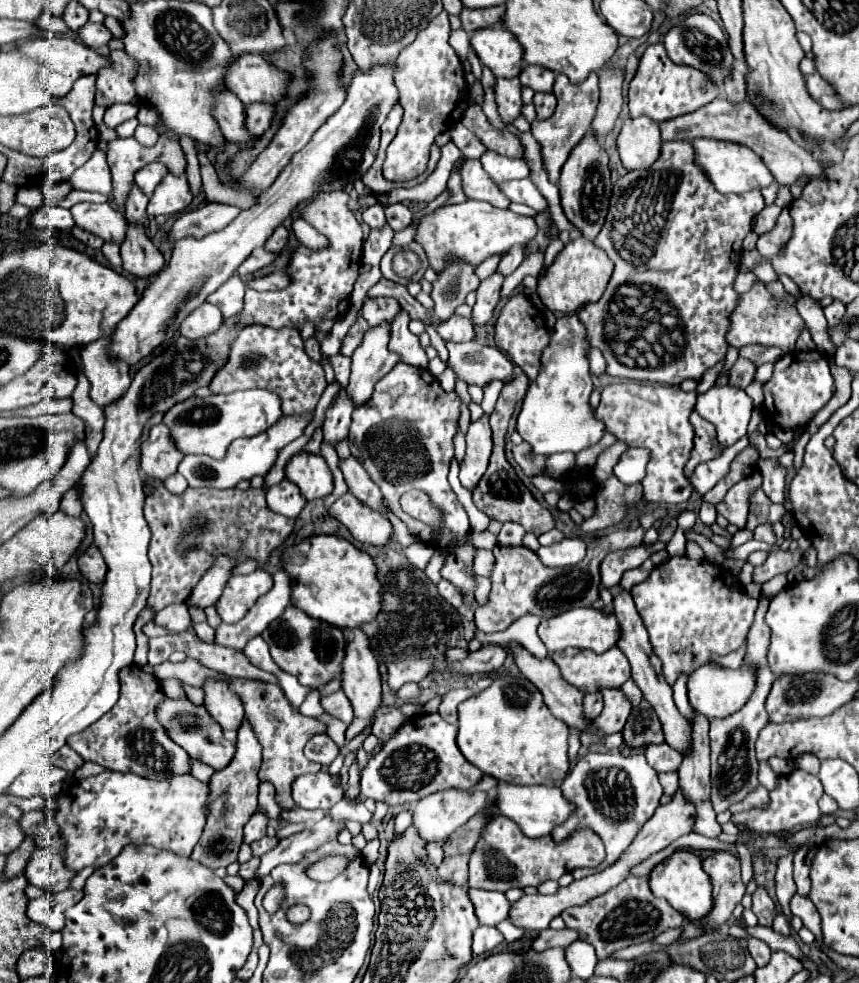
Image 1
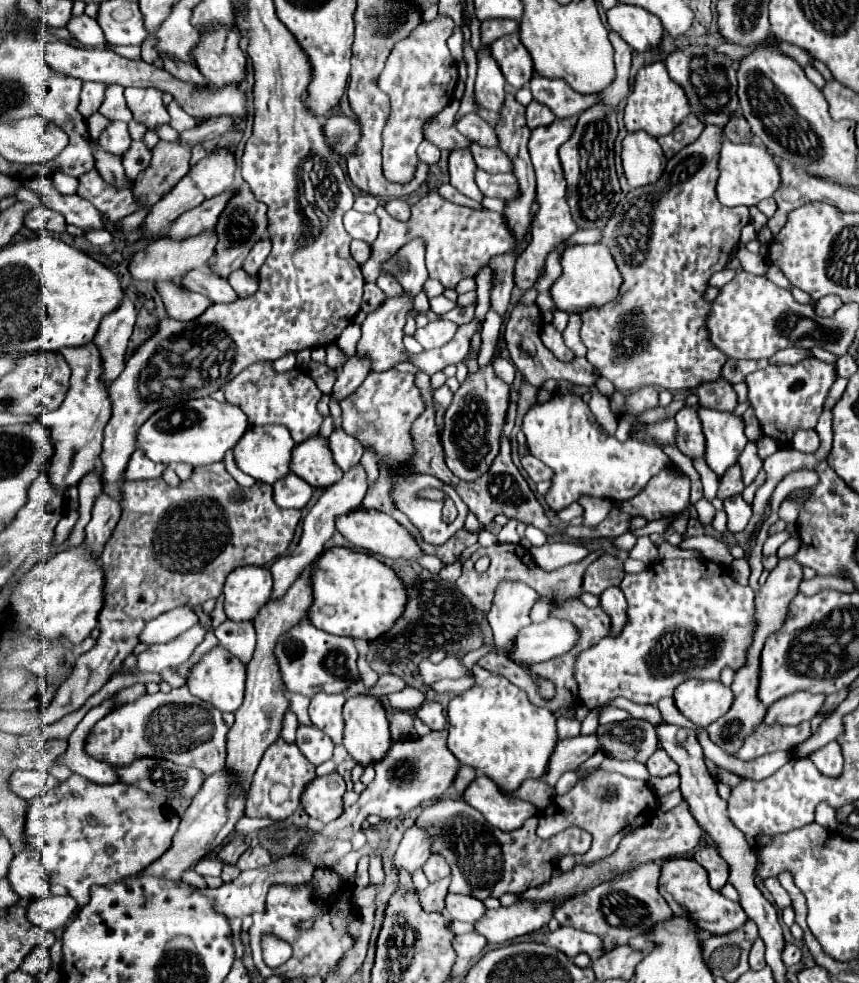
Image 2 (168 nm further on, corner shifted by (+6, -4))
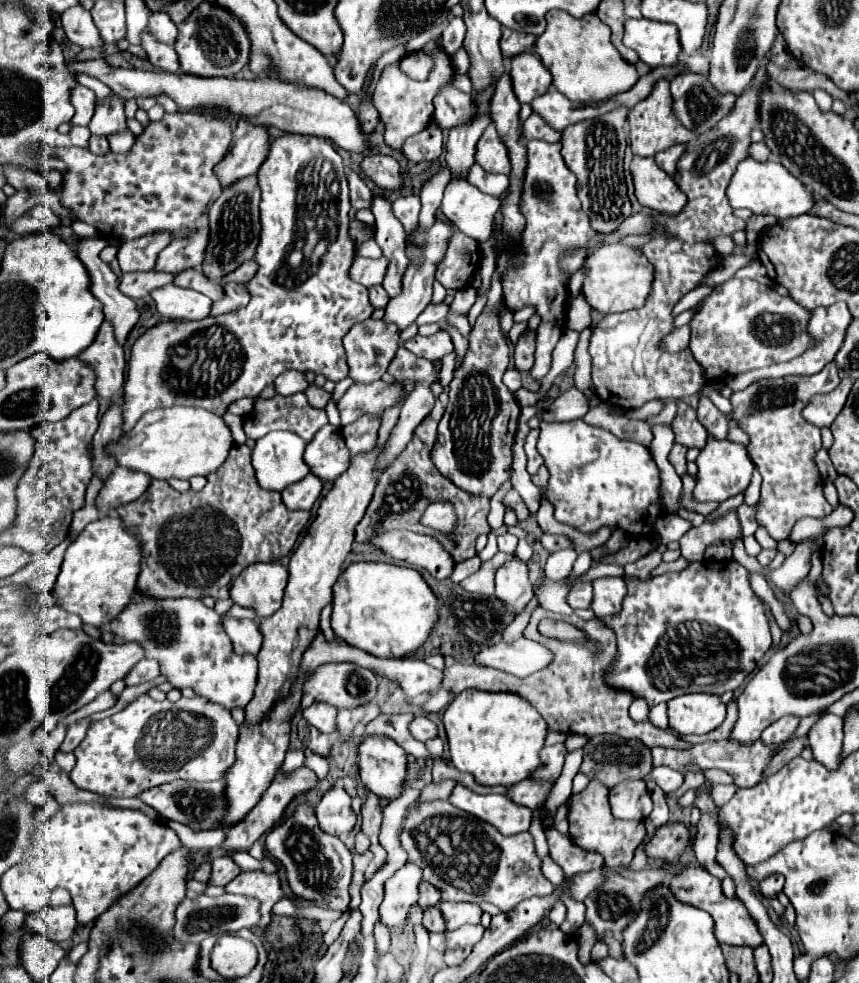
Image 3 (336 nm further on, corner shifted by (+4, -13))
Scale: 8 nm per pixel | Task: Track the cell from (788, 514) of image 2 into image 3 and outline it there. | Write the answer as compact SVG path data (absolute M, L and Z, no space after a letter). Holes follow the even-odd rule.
M829 363L823 371L809 377L759 379L731 395L731 419L749 435L747 453L763 477L755 521L777 541L789 539L791 529L799 519L823 519L833 511L823 497L823 477L813 459L821 449L821 433L819 427L801 419L801 409L813 395L833 391L839 381L837 365Z

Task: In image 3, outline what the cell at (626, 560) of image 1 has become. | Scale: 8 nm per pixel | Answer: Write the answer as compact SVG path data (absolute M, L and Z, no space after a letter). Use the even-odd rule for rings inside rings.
M575 583L567 595L567 603L573 609L589 609L593 599L591 583Z

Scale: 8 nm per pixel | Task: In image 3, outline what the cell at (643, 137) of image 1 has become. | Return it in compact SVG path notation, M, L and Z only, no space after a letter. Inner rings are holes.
M635 157L631 163L631 171L635 195L643 207L655 209L657 213L665 215L683 211L687 195L683 195L673 177L667 177L665 171L655 167L655 161L651 157Z

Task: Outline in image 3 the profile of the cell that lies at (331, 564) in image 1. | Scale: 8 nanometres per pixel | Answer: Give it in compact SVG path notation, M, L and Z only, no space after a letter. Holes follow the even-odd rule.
M353 563L333 587L331 627L337 637L375 657L399 659L417 651L437 625L437 597L413 567L391 563Z

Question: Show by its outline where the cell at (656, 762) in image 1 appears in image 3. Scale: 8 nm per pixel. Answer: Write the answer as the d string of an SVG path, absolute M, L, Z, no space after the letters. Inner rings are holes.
M653 767L651 777L665 793L673 793L683 785L683 775L671 767Z

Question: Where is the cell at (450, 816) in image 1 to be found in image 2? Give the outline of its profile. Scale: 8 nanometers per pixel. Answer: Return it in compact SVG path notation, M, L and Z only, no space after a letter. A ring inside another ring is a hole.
M417 822L411 824L405 830L405 836L395 852L395 858L393 858L395 868L405 868L409 872L413 872L415 868L421 868L425 860L431 856L429 838L431 836L425 830L425 826L417 826Z

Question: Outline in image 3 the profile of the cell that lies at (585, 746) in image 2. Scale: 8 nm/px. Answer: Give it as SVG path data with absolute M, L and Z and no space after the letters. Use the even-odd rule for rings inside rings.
M525 779L523 783L515 783L515 787L511 787L507 791L507 797L513 801L513 803L519 803L519 805L525 805L529 809L535 809L539 807L547 793L551 791L551 783L545 783L545 781L531 781L531 779Z

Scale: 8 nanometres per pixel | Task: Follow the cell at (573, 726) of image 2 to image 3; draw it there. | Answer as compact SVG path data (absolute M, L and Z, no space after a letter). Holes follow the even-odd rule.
M563 743L553 745L553 747L543 747L543 751L539 753L541 765L539 771L535 771L535 775L531 775L529 779L537 779L537 781L557 781L557 777L561 775L563 769L563 761L565 761L565 747Z

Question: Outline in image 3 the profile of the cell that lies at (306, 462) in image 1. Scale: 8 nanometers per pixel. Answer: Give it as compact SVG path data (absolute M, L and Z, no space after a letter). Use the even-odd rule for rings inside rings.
M331 423L321 427L319 435L315 435L315 439L305 449L307 465L323 481L337 479L349 467L349 459L351 455L343 443L343 437L339 435L339 427Z

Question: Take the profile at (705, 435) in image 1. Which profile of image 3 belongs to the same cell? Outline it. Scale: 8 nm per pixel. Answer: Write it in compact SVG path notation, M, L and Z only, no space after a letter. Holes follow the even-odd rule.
M677 401L677 415L671 421L671 429L675 433L675 441L685 447L699 447L703 449L707 443L707 431L697 421L695 409L683 401Z

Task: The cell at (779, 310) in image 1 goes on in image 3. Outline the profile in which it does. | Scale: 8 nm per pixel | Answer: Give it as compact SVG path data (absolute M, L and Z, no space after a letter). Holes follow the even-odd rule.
M729 279L721 287L713 287L711 295L707 295L695 309L697 311L689 323L689 349L693 347L691 353L703 367L707 381L719 381L727 375L789 361L811 345L805 331L809 311L791 297L777 295L767 285L751 279Z

